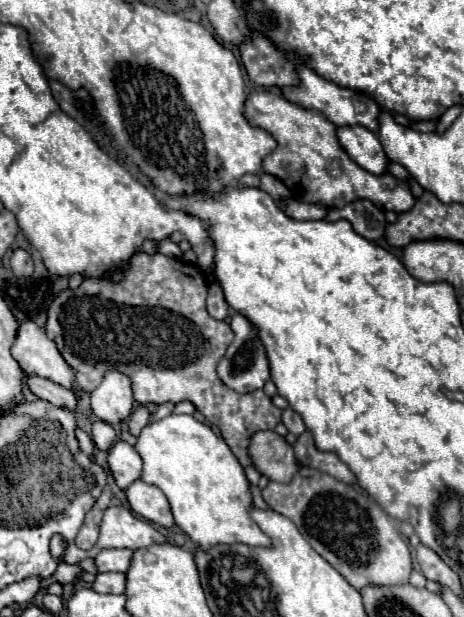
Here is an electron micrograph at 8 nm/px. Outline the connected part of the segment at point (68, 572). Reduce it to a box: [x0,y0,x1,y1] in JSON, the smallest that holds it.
[41,562,80,589]

